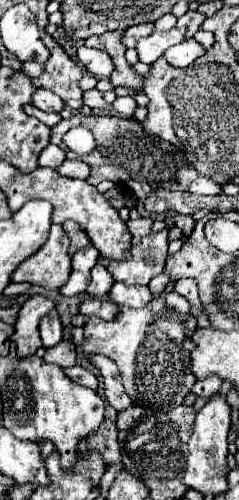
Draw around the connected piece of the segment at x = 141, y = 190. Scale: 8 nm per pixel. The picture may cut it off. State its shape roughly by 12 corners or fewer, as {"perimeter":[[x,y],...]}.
{"perimeter":[[76,114],[52,144],[88,128],[90,184],[122,182],[146,216],[150,192],[222,194],[170,142],[132,118]]}

